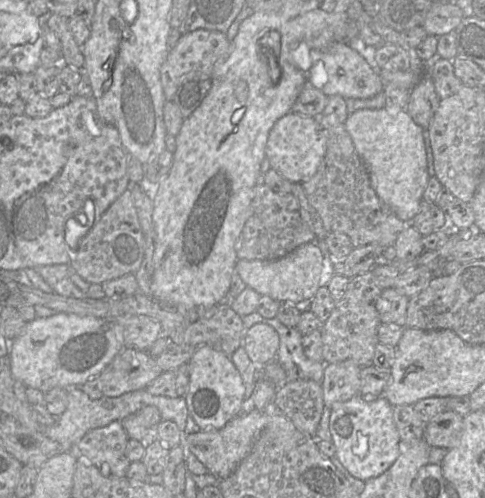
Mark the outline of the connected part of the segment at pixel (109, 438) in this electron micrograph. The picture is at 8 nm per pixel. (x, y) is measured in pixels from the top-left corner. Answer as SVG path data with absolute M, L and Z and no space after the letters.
M116 420L87 432L69 452L77 460L86 461L103 473L124 478L131 464L126 456L127 441L121 421Z

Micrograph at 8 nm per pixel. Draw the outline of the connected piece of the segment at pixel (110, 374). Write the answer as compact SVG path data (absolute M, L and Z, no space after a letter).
M125 346L98 375L103 396L118 397L145 387L163 371L148 351Z

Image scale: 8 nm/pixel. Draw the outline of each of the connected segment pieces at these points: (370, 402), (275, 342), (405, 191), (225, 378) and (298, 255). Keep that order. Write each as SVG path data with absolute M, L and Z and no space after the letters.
M362 395L332 405L329 430L336 447L336 458L353 477L364 482L376 478L399 457L400 435L393 419L393 407L384 397L367 399Z
M257 323L246 331L243 347L258 372L263 365L276 359L279 342L278 333L268 324Z
M363 109L350 114L344 122L354 147L367 167L370 183L378 197L404 222L409 222L418 213L423 193L428 184L426 130L418 125L407 110L390 111L382 109Z
M199 344L188 361L188 366L189 386L184 398L189 416L200 430L219 430L240 415L245 386L230 356L207 344Z
M311 241L276 260L238 260L235 271L246 286L261 296L268 295L280 302L307 304L324 285L325 265L319 242Z

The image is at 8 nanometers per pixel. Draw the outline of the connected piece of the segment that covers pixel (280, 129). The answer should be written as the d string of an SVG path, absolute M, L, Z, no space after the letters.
M293 112L278 119L269 132L265 157L271 169L292 183L304 182L315 175L324 159L327 139L319 117L302 116Z

